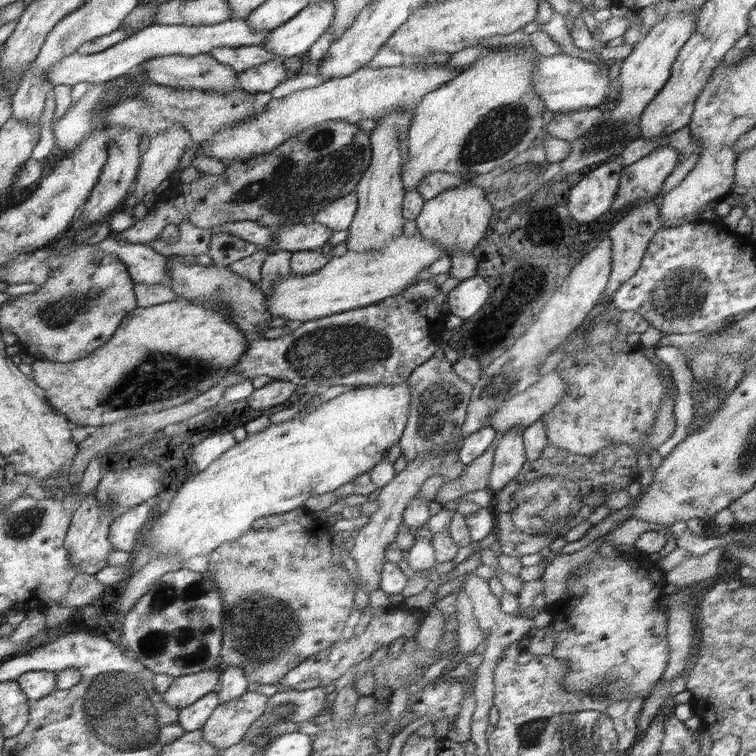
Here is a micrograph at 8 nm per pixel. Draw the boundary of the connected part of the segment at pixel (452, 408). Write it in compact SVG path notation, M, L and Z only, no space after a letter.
M436 357L420 365L407 380L410 383L411 402L408 404L407 426L404 428L399 445L401 454L410 462L416 460L418 456L444 450L444 446L460 432L474 392L474 385L460 378L448 359Z

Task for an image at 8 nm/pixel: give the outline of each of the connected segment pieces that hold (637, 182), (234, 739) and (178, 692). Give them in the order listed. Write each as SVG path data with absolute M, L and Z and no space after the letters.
M660 146L650 154L623 168L616 198L624 198L625 205L646 201L648 195L662 194L666 180L676 170L679 152L670 146Z
M248 691L236 699L218 703L202 726L202 738L218 749L240 743L248 729L266 712L268 697Z
M220 669L200 671L199 673L175 677L170 688L161 694L167 708L171 706L190 706L199 698L214 692L219 683Z

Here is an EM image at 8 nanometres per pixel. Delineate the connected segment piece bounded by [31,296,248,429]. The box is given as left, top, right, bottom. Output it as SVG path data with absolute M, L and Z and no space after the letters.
M178 296L172 302L132 310L106 345L80 361L64 363L35 359L31 364L32 377L46 391L52 409L64 413L68 421L93 429L118 423L132 414L155 413L192 401L226 377L228 368L236 366L247 349L244 333L226 313L226 303L212 306L208 301L196 303Z

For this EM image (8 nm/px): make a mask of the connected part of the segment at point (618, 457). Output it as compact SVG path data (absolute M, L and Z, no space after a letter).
M549 444L542 450L538 460L527 460L514 480L494 494L492 503L488 506L495 514L497 540L502 545L501 554L522 558L540 553L556 539L586 521L589 515L606 503L610 494L627 489L631 483L640 478L636 453L628 444L612 444L606 449L598 450L592 456L584 456Z

